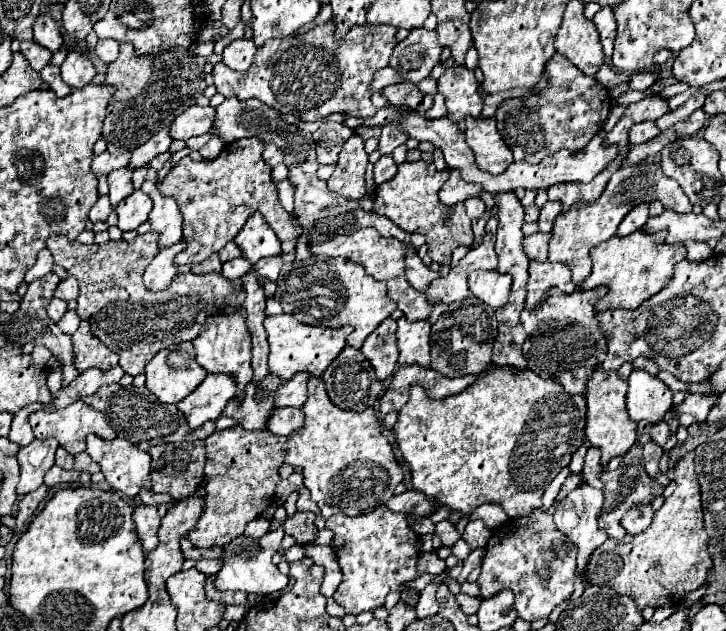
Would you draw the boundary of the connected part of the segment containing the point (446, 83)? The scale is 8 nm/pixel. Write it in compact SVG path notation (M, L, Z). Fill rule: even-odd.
M464 66L446 68L438 80L438 92L446 98L448 118L454 124L462 124L466 116L480 116L482 98L478 94L478 82L472 70Z

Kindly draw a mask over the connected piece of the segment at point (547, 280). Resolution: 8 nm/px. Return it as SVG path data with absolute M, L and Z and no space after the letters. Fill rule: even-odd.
M530 260L530 278L526 284L526 292L528 292L526 308L534 308L536 304L540 304L546 292L554 286L558 286L562 292L576 290L576 284L570 278L570 268L566 264Z

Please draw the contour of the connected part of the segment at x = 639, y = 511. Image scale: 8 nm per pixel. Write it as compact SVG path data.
M644 506L644 508L632 508L632 512L626 512L624 518L620 520L622 528L626 530L626 534L640 534L648 528L648 524L652 524L652 516L654 516L654 510L652 506Z

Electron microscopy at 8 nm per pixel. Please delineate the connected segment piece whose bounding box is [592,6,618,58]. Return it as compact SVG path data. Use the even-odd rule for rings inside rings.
M602 8L594 18L592 22L596 24L598 28L598 34L600 34L600 40L602 40L602 46L604 46L604 54L606 58L612 56L612 48L614 48L614 38L616 38L616 18L614 18L614 12L612 8Z

